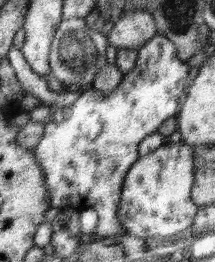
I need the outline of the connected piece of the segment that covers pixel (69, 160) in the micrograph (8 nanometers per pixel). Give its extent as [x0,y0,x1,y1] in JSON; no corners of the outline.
[31,35,189,239]

